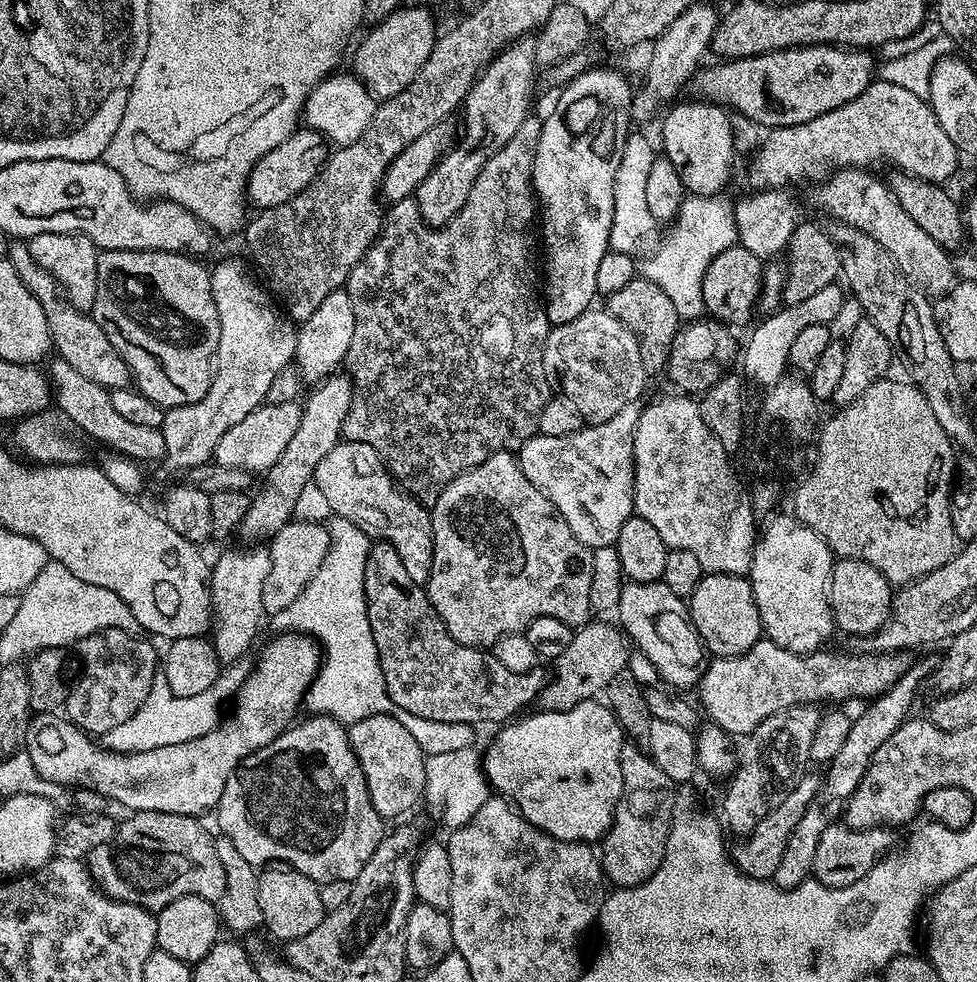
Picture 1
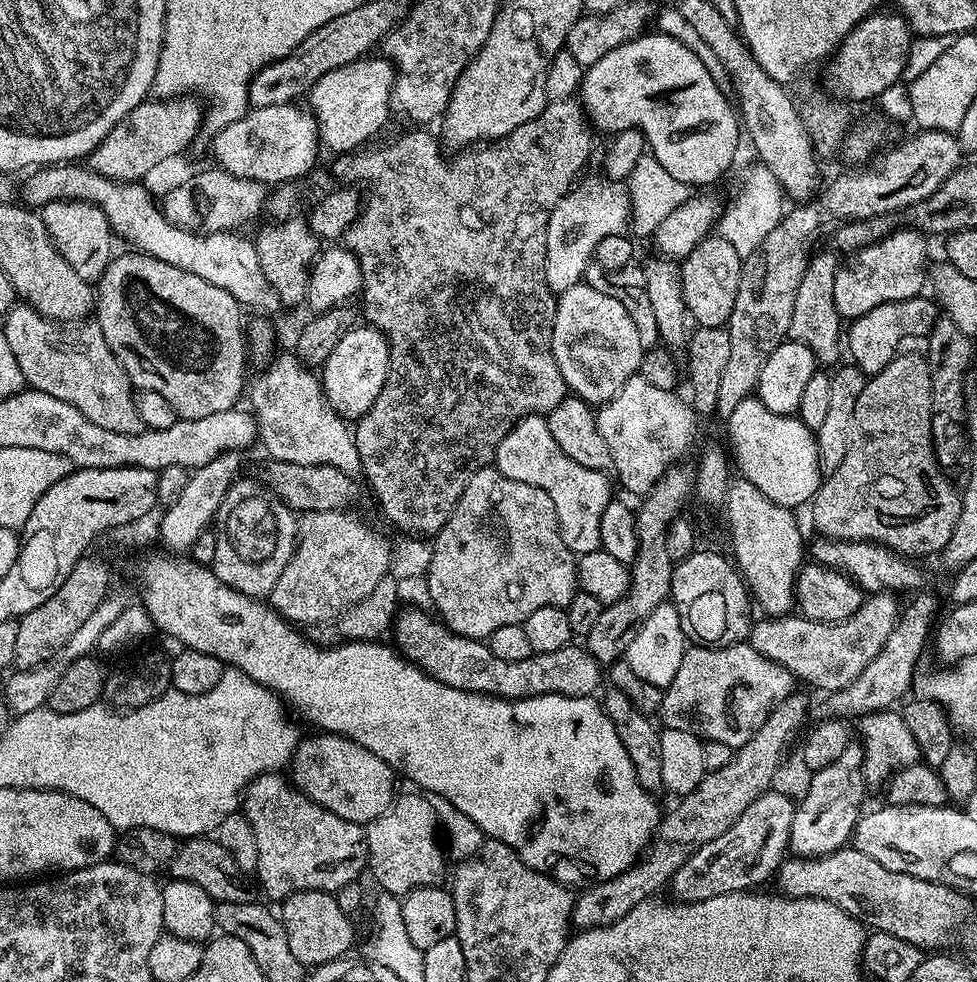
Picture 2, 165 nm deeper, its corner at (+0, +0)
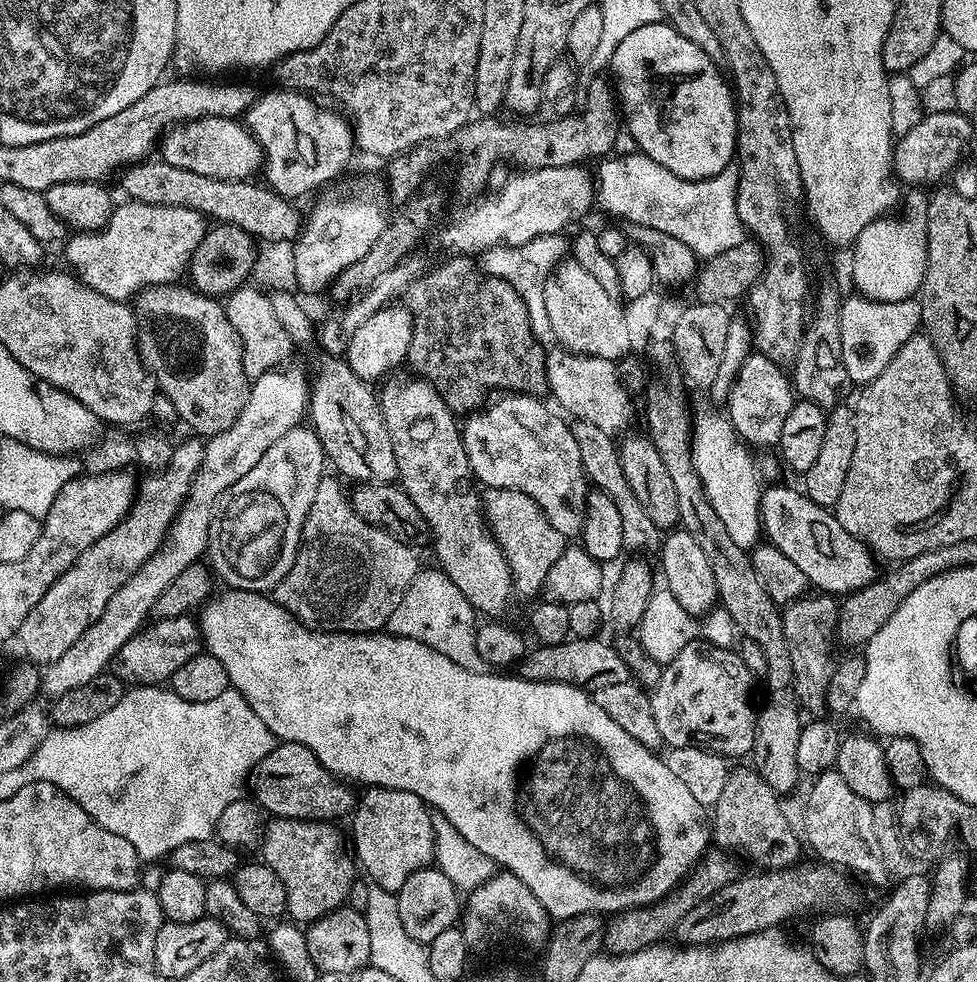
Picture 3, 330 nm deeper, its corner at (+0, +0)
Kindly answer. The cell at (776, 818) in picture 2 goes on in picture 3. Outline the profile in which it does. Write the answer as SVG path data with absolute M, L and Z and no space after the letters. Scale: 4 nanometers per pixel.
M720 850L709 851L684 877L678 888L680 897L669 894L652 904L645 904L642 908L628 908L625 912L609 915L602 928L602 944L604 940L605 946L608 947L605 949L613 956L621 956L636 952L638 949L648 948L651 944L659 943L668 936L671 937L675 933L676 923L688 913L690 908L728 883L730 876L727 872L731 870L732 864L723 855L727 856Z

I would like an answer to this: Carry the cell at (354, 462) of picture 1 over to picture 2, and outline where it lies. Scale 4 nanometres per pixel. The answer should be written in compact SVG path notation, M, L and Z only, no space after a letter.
M295 355L278 356L267 365L268 372L250 384L251 411L258 429L258 440L264 443L267 455L274 460L287 460L290 456L288 447L296 444L291 455L298 458L299 463L329 464L349 474L359 473L360 455L353 429L329 408L317 373L315 376L312 373L315 371L301 364Z

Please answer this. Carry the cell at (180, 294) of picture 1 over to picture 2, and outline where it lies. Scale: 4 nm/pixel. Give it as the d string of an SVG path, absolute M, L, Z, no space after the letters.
M132 254L136 256L120 256L117 255L109 264L106 266L106 270L101 274L98 283L94 288L94 319L97 324L100 325L100 329L102 330L102 334L106 338L106 346L110 346L110 350L115 354L118 358L118 362L123 366L126 370L126 374L128 375L129 381L135 385L137 389L145 388L146 390L154 390L157 394L162 394L162 398L166 398L166 402L170 402L170 406L174 406L174 410L176 411L177 417L182 420L193 420L194 418L203 418L206 414L222 414L223 412L231 412L233 409L237 407L236 404L240 400L240 395L245 395L246 392L246 380L244 384L244 352L246 356L246 334L242 329L242 320L240 324L240 312L242 313L242 306L237 300L234 299L226 290L222 290L222 286L213 286L211 282L206 282L206 278L198 278L198 274L190 274L186 270L178 270L178 266L170 266L166 262L162 262L161 260L156 260L153 256L149 256L147 254Z

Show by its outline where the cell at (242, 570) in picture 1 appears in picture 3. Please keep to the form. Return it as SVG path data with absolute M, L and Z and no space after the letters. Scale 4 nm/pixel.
M311 427L292 428L282 434L282 438L278 438L278 442L274 442L274 446L262 454L262 462L258 462L250 474L238 478L238 482L234 482L220 497L208 540L210 556L212 554L210 564L215 575L219 579L221 576L226 583L233 584L233 589L236 590L271 593L282 582L282 578L286 578L290 566L294 566L308 511L314 502L318 482L325 475L326 457L320 440Z

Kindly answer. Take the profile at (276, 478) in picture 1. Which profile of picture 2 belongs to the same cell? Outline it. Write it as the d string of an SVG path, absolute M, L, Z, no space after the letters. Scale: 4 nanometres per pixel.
M353 326L330 353L322 365L322 391L329 408L348 422L355 422L365 416L374 406L388 373L388 343L378 329L371 326Z

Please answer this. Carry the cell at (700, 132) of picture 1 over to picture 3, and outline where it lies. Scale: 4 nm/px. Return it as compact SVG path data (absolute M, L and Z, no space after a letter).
M667 22L647 24L642 26L642 30L634 30L634 34L629 34L628 37L622 38L622 42L618 42L618 50L614 50L612 55L610 72L620 79L618 104L622 109L623 119L626 121L627 134L629 132L636 139L635 147L645 156L649 156L651 160L658 162L666 170L670 170L675 176L680 176L684 180L709 180L711 176L717 176L723 168L729 167L736 154L736 101L729 81L725 79L722 72L722 77L720 77L720 72L716 68L718 68L717 61L711 60L703 50L693 42L687 41L682 34L678 34Z

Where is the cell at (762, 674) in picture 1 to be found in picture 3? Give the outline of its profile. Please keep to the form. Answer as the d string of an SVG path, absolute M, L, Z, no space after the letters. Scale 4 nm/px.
M693 642L687 644L669 664L663 665L660 681L651 689L651 723L656 723L656 732L665 740L665 745L680 747L693 744L718 752L725 758L744 756L753 751L756 742L756 729L753 721L744 716L736 716L736 708L747 702L744 691L748 688L749 665L740 663L739 651L732 648L719 648L717 644Z

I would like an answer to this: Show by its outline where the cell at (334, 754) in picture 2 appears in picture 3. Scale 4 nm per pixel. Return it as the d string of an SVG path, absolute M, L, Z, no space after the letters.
M280 742L273 746L270 754L256 765L255 780L255 799L265 813L273 812L271 815L276 818L299 817L300 808L313 808L321 812L316 813L321 817L336 818L332 816L351 813L354 808L353 789L328 772L326 766L322 766L322 762L318 762L318 758L302 744Z

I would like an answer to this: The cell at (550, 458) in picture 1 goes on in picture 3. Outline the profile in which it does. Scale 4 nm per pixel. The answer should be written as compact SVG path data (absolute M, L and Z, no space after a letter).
M504 394L501 400L492 405L473 411L463 421L462 435L468 465L472 467L472 475L485 489L513 488L528 492L534 502L546 514L546 518L565 538L572 538L580 531L582 512L572 501L571 484L585 483L586 477L582 458L578 454L578 442L574 438L569 421L559 411L551 412L546 405L532 394Z

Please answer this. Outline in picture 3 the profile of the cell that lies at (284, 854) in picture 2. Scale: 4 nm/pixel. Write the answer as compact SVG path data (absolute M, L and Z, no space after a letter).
M276 818L272 825L265 827L262 832L262 849L264 848L263 863L268 864L278 878L282 878L282 886L286 886L286 912L297 925L307 926L322 918L328 912L341 907L350 894L350 886L357 875L358 868L354 863L353 853L346 843L346 836L335 828L335 823L305 818Z

